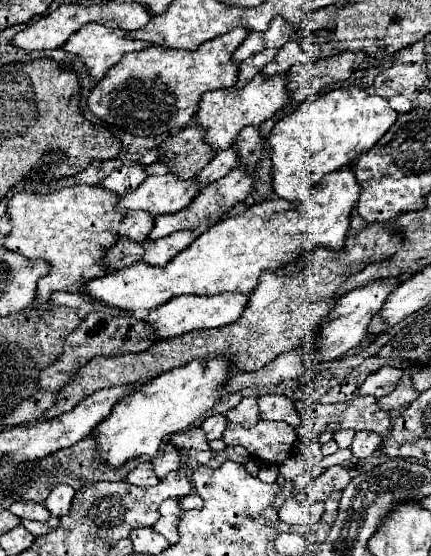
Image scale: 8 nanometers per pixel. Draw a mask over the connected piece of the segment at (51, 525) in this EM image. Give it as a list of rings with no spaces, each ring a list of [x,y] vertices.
[[[52,516],[48,522],[34,522],[34,520],[22,520],[24,528],[28,528],[28,532],[32,532],[34,536],[42,536],[52,532],[58,526],[58,520]]]

